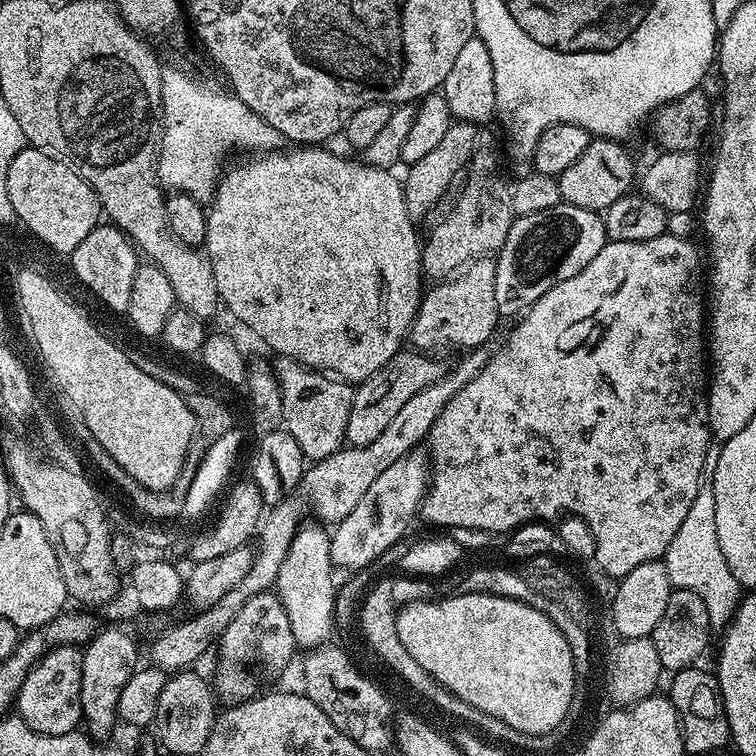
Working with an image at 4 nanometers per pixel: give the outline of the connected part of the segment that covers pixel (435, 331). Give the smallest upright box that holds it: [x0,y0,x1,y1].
[410,258,501,354]

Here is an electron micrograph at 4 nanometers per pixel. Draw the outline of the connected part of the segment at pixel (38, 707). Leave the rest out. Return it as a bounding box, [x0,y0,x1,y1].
[15,644,83,734]

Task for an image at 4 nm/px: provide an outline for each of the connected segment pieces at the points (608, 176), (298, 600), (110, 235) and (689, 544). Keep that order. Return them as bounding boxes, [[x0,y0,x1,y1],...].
[[558,136,636,212],[274,523,338,650],[71,222,138,314],[662,487,742,630]]

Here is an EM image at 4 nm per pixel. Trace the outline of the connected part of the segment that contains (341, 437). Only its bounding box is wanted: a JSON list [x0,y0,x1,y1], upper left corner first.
[274,356,353,461]

